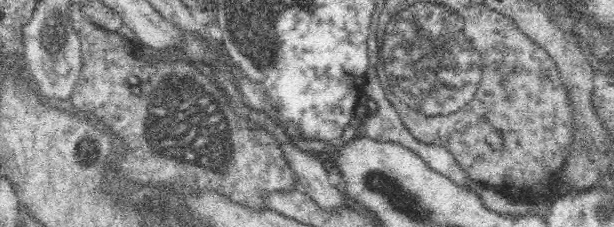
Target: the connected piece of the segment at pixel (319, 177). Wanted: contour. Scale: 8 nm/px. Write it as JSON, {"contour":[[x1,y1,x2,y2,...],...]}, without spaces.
{"contour":[[280,142,280,148,300,189,309,194,323,210,340,210,347,207,348,204,337,187,329,183,322,157,303,151,294,143]]}

